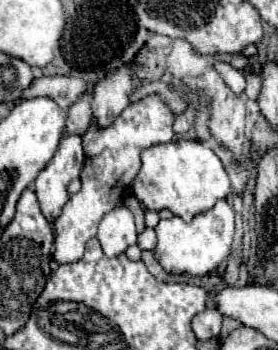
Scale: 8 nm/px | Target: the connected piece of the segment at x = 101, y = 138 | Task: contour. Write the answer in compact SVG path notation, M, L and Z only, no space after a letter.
M156 95L142 99L140 103L132 103L122 111L122 115L106 129L90 127L84 133L84 167L82 167L82 189L70 197L62 215L56 221L56 239L54 239L54 261L74 263L84 255L86 243L96 237L98 223L106 213L122 203L124 193L140 171L140 153L146 147L168 143L174 137L172 123L174 115L168 111L166 103Z

